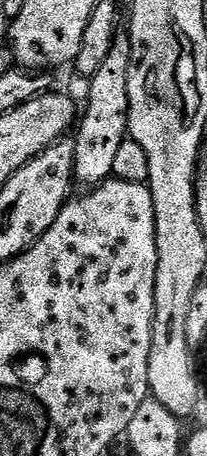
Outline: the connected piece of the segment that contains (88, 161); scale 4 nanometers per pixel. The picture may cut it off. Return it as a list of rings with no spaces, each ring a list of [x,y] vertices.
[[[119,33],[114,37],[114,44],[112,45],[112,49],[108,49],[108,57],[104,57],[104,61],[100,65],[100,69],[96,69],[96,73],[92,76],[89,76],[88,83],[90,83],[90,88],[86,91],[86,112],[81,112],[80,122],[77,124],[76,132],[78,131],[78,135],[76,134],[76,138],[74,139],[74,178],[80,184],[83,183],[83,188],[93,189],[99,187],[101,183],[106,182],[107,179],[111,178],[114,174],[114,170],[112,169],[112,164],[116,161],[116,156],[118,156],[120,145],[124,140],[128,137],[128,132],[130,130],[130,126],[128,125],[128,109],[130,106],[128,105],[128,69],[132,65],[132,49],[130,48],[130,37],[129,34]]]

